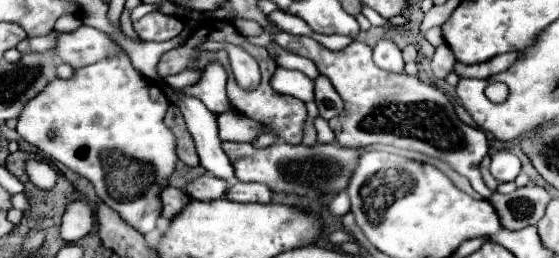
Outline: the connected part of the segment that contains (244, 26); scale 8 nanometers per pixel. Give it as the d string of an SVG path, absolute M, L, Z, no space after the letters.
M236 18L234 24L236 24L236 30L242 32L244 36L260 36L262 30L264 30L264 28L260 28L254 20L238 20L238 18Z

